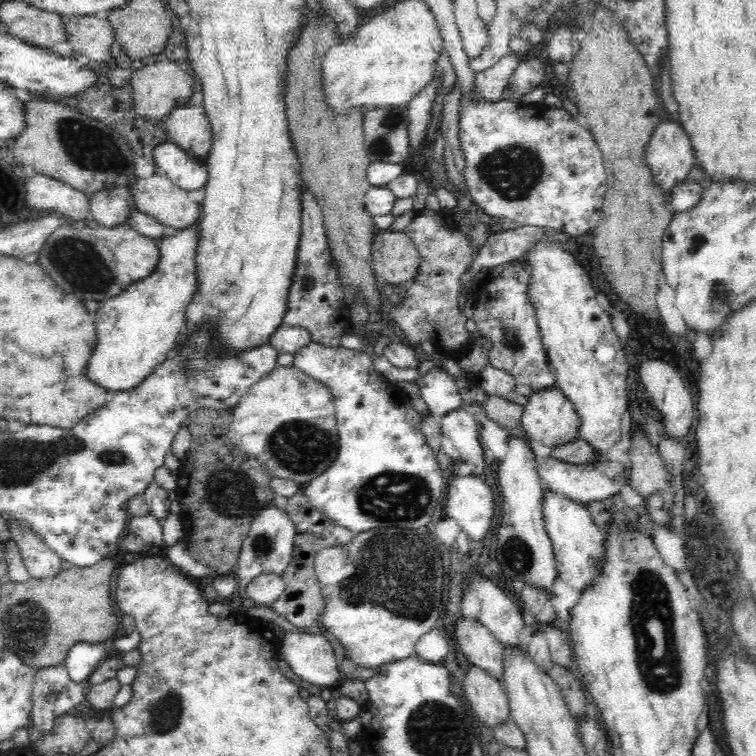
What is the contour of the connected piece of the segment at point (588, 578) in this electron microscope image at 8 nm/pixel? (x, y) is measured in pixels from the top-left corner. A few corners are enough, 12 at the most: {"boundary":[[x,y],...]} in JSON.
{"boundary":[[542,490],[557,574],[582,593],[601,574],[604,532],[584,504]]}

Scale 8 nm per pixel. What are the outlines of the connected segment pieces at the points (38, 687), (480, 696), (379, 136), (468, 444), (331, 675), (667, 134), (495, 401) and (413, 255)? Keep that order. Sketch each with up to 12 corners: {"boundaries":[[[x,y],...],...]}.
{"boundaries":[[[63,664],[36,669],[31,724],[48,734],[82,702]],[[473,664],[461,681],[470,708],[492,728],[510,719],[501,681]],[[406,106],[363,118],[371,162],[408,157]],[[461,405],[440,417],[463,462],[483,477],[484,453],[474,417]],[[288,632],[280,644],[292,672],[314,689],[339,686],[324,635]],[[660,120],[645,146],[666,194],[694,162],[683,126]],[[486,394],[481,408],[504,430],[521,425],[522,405]],[[377,231],[371,267],[379,283],[402,286],[421,257],[404,232]]]}

